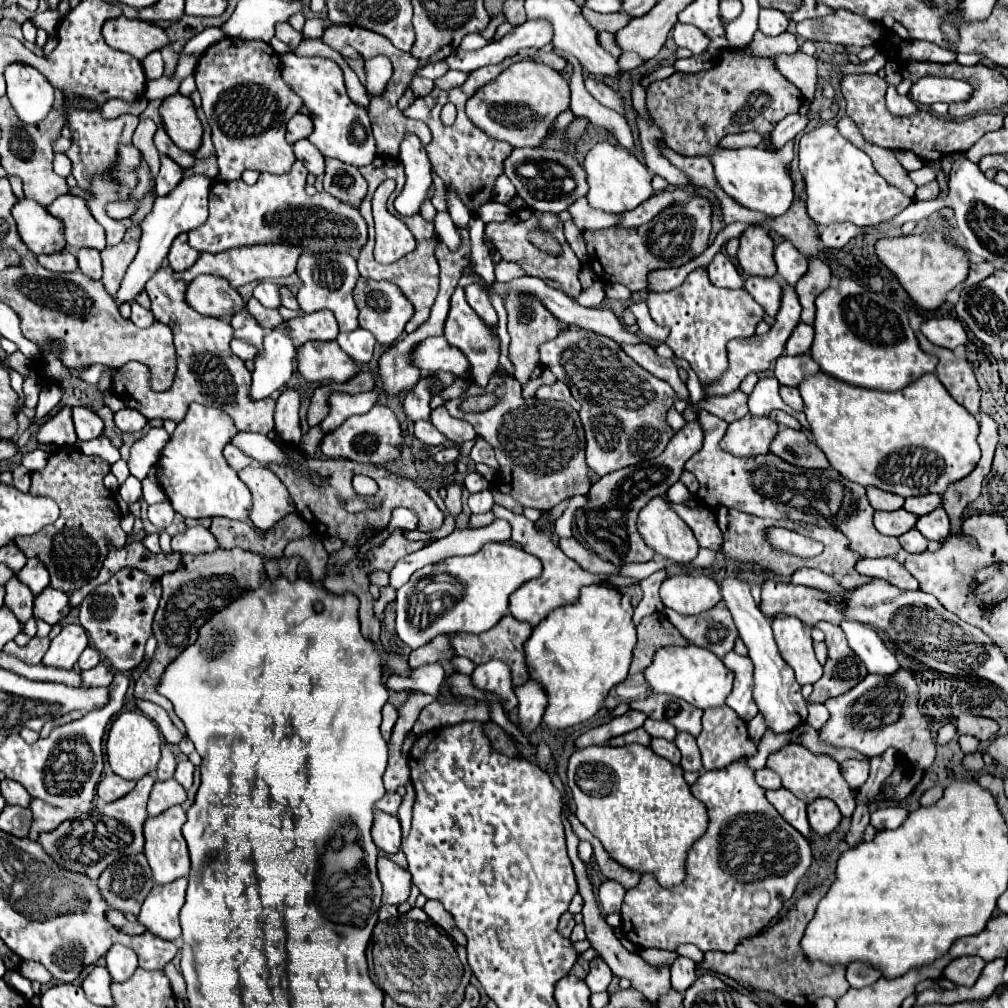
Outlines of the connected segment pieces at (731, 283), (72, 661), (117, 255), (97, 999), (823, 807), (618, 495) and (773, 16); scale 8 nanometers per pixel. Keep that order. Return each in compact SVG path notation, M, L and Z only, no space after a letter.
M719 252L711 260L711 264L707 266L707 272L715 286L721 286L721 288L741 288L743 286L743 276L737 272L735 262L723 252Z
M67 624L67 626L63 626L61 634L51 640L47 654L43 656L43 662L45 662L45 666L73 670L81 652L87 646L89 646L89 640L87 640L87 632L83 630L83 626Z
M137 240L119 242L117 246L105 248L101 252L103 254L103 278L101 278L101 282L111 296L117 294L121 280L127 272L127 266L135 258L135 252L137 252Z
M95 966L85 980L81 982L81 988L85 992L85 996L99 1006L111 1006L111 994L109 994L109 984L111 984L111 976L107 972L107 968L103 966Z
M819 798L807 804L807 818L813 832L817 832L819 836L827 836L839 826L841 812L837 810L835 802L827 798Z
M689 422L679 432L675 432L675 436L671 438L671 442L667 444L661 456L601 476L591 486L587 508L579 508L575 514L575 526L581 534L581 540L591 550L595 550L599 558L615 566L623 566L631 562L649 562L655 552L643 542L641 534L635 528L637 514L651 498L665 496L665 492L679 480L683 472L683 464L697 450L701 450L701 444L703 444L703 432L699 422Z
M761 8L759 14L759 30L767 36L777 36L781 32L785 32L789 26L789 18L787 14L783 14L781 10L775 8Z

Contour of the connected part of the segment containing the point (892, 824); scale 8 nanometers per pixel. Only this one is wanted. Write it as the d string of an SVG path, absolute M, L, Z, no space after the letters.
M881 806L881 808L877 808L871 814L871 824L877 830L883 830L883 828L899 828L905 822L907 814L909 812L905 808L901 808L901 806Z

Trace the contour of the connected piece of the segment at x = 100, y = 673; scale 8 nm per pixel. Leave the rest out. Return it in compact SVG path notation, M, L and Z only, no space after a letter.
M99 664L91 670L81 672L81 678L83 678L83 682L81 682L83 688L99 688L99 686L109 686L113 680L113 674L105 664Z

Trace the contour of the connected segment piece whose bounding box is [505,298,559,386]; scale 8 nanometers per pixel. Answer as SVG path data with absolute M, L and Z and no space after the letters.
M509 298L509 302L505 302L505 308L509 314L507 328L511 336L509 356L515 364L515 378L521 382L521 386L525 386L533 370L539 366L539 346L547 340L553 340L559 334L559 322L553 316L549 316L549 310L545 310L545 306L533 302L533 298Z

